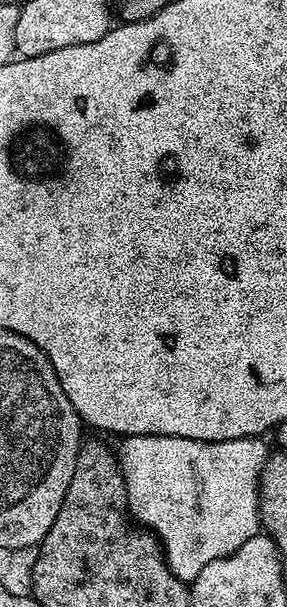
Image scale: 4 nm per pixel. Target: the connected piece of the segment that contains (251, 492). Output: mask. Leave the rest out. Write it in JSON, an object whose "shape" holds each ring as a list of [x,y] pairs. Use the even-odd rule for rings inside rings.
{"shape":[[[130,435],[119,440],[118,462],[128,494],[127,514],[156,536],[168,568],[185,585],[191,584],[210,561],[233,555],[250,537],[261,534],[260,478],[270,454],[264,441],[253,437],[207,443],[169,435]]]}

